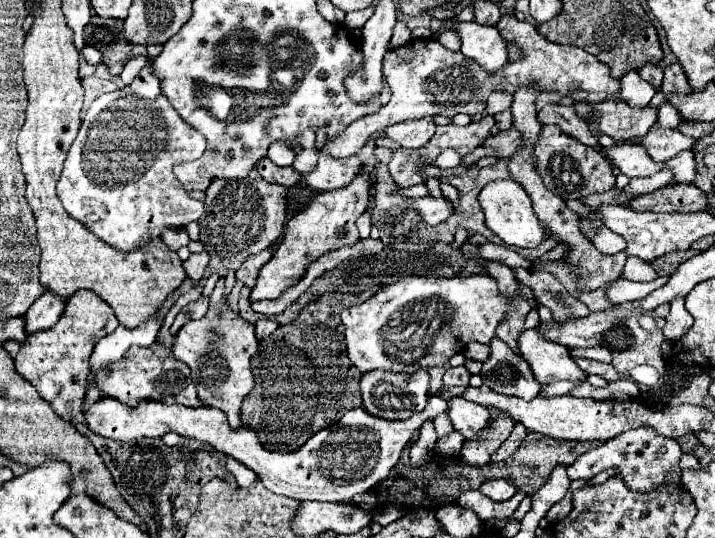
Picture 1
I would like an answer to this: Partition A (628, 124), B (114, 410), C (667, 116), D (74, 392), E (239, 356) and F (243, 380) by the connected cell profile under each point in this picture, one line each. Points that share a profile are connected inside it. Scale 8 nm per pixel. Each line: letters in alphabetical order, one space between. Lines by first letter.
A
B
C
D
E F

